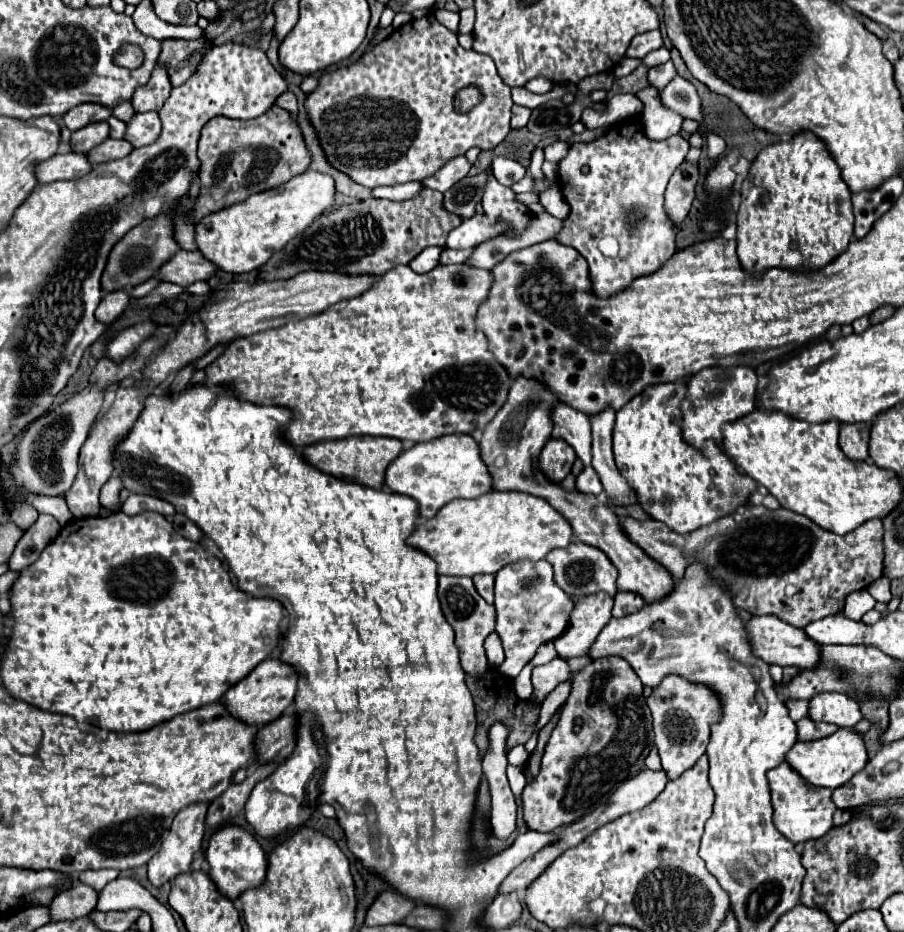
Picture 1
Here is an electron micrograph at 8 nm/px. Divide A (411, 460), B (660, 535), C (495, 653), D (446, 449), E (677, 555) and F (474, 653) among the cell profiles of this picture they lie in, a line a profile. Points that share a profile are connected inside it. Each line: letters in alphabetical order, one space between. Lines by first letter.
A D
B E
C
F

